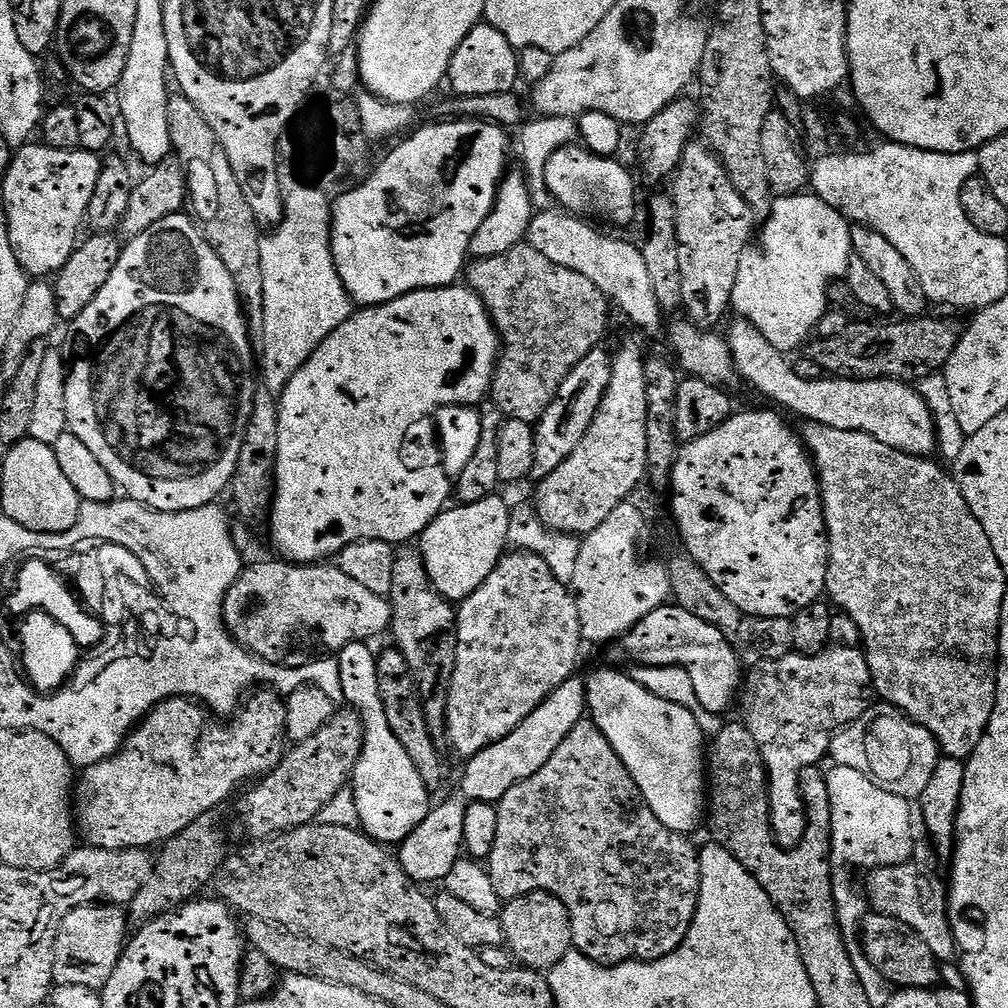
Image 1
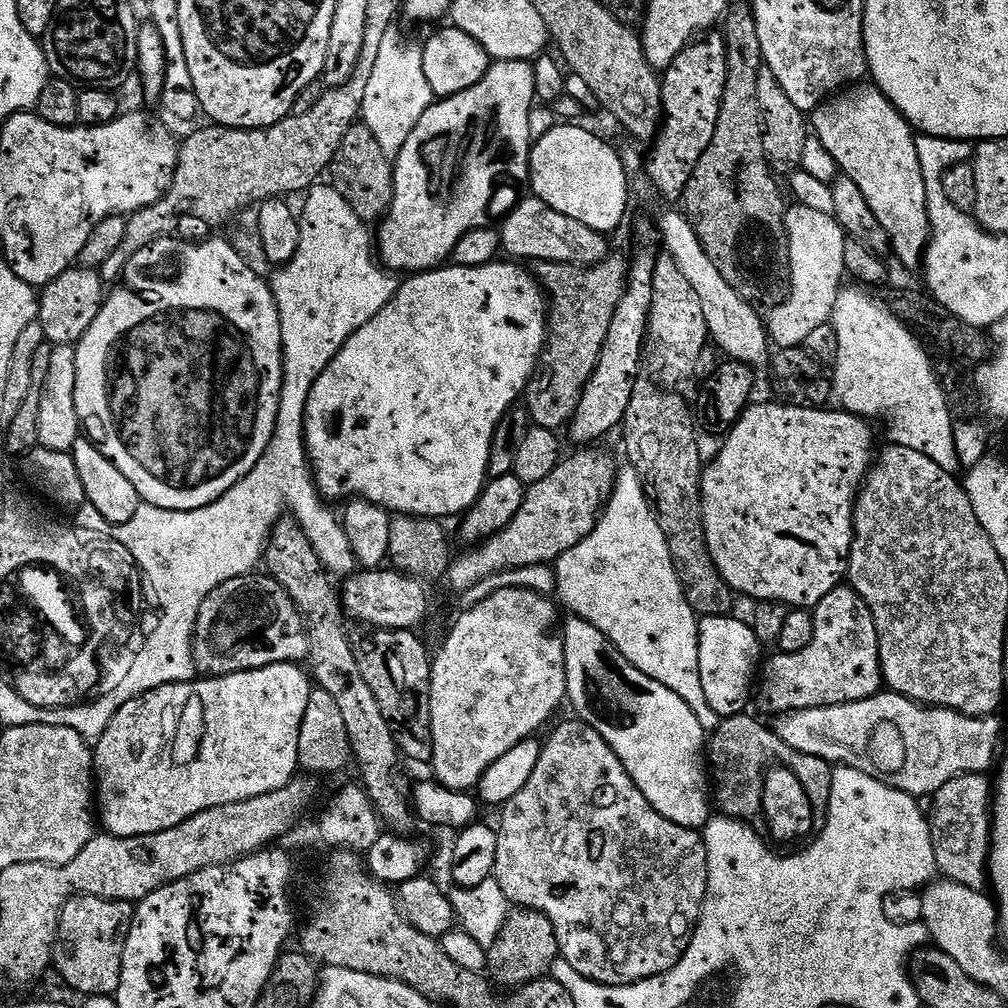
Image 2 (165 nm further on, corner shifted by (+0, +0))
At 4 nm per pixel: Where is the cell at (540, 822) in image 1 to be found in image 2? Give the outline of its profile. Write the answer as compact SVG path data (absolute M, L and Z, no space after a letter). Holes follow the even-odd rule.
M571 719L558 725L549 734L548 741L543 741L534 774L530 774L526 786L522 786L522 790L518 790L518 794L514 794L514 798L507 800L499 809L500 824L496 828L498 858L494 878L498 886L502 886L502 894L506 894L509 905L533 908L550 918L554 934L558 938L560 956L570 962L578 974L606 986L637 984L640 980L649 980L651 976L661 976L663 972L668 972L684 957L688 941L692 939L692 931L700 920L700 911L708 889L708 855L704 837L697 829L678 826L670 822L670 818L662 818L658 810L646 802L646 794L634 786L630 774L626 774L626 766L622 766L618 754L610 750L606 738L602 738L602 734L598 734L598 730L594 730L594 726L585 720Z

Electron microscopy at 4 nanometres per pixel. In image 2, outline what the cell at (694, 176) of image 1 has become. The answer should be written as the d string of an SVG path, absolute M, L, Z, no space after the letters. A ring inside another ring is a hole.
M667 254L656 257L654 270L654 302L648 319L647 347L650 349L652 372L664 386L680 386L695 370L704 356L704 347L709 347L710 337L706 326L706 314L698 302L698 294L690 290L690 282L682 278L674 258Z

